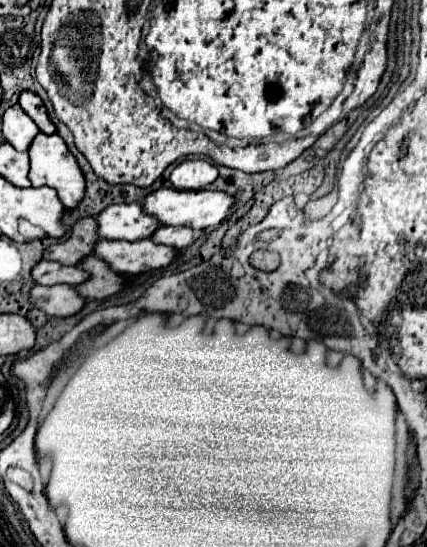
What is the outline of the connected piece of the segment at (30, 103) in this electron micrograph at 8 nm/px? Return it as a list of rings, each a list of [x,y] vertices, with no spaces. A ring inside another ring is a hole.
[[[23,91],[21,97],[19,97],[19,105],[21,105],[21,109],[37,123],[37,127],[39,127],[45,135],[53,135],[53,133],[55,133],[55,125],[53,125],[53,121],[49,119],[43,101],[41,101],[35,93]]]

